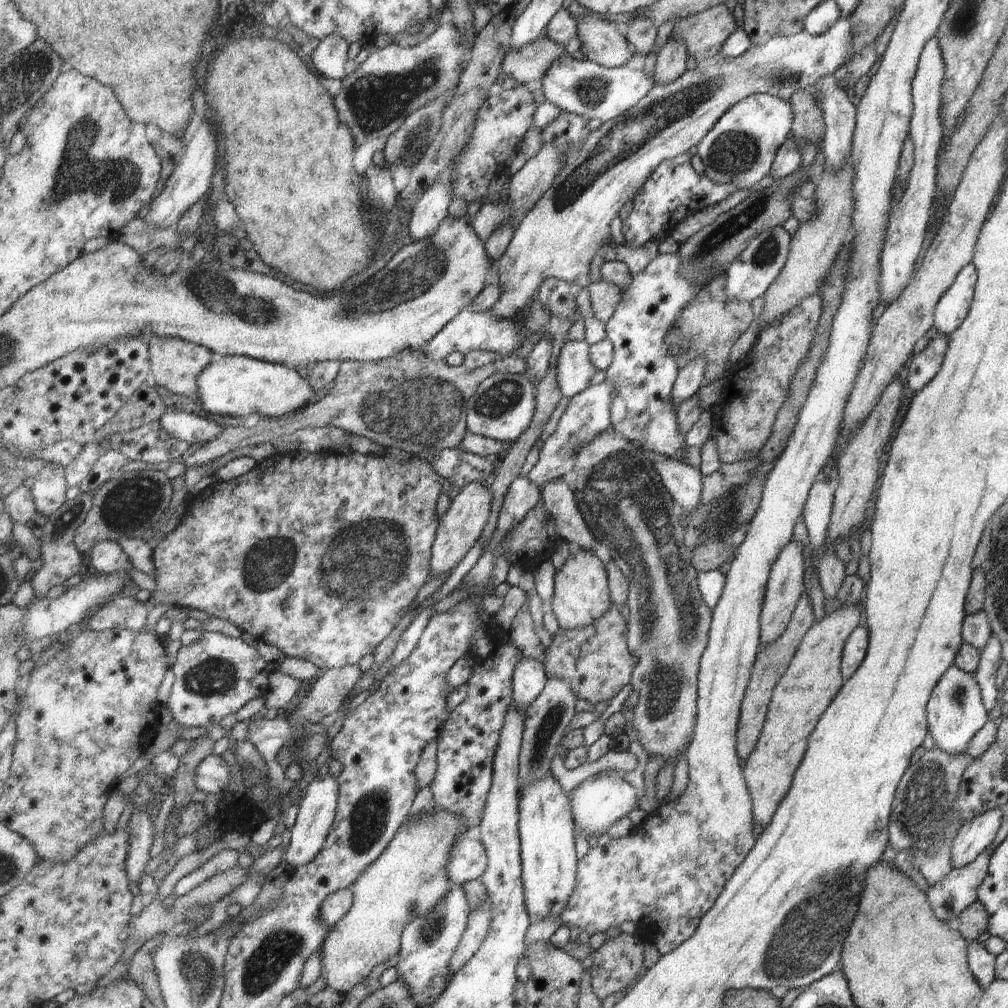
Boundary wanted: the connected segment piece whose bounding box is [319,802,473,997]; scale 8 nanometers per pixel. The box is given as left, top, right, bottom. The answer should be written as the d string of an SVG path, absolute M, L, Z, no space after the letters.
M433 802L406 820L379 860L352 884L352 908L341 922L330 928L323 942L319 954L321 976L327 987L343 997L363 982L373 968L400 953L402 934L407 926L415 919L427 916L452 889L447 866L453 846L466 832L473 833L465 818L449 814Z

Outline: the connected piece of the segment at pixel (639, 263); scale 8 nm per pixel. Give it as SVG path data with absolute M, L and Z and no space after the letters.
M653 237L653 240L650 240L645 246L641 246L641 248L629 248L629 246L625 246L624 244L612 244L607 250L604 260L624 262L629 268L631 278L634 279L635 276L641 274L649 266L650 259L660 253L660 242L656 237Z

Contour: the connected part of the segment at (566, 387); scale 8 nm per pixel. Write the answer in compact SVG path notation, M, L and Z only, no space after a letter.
M566 341L557 360L557 382L569 399L583 392L597 374L591 360L591 345L586 341Z

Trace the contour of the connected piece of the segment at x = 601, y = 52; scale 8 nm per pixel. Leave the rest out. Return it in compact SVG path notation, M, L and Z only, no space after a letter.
M593 11L583 18L577 18L576 21L579 47L589 59L606 67L621 67L635 56L635 49L624 37L623 29L619 24L602 19L599 14Z

